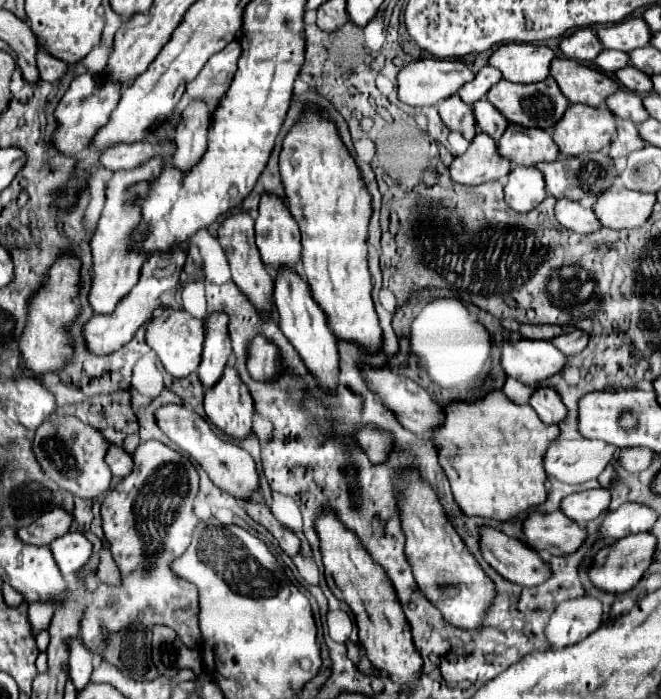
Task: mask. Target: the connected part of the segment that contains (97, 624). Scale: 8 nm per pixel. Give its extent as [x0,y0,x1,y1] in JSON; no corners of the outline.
[80,441,198,653]

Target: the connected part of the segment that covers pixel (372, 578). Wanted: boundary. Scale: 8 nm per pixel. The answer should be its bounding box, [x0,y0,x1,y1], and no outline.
[314,511,422,681]

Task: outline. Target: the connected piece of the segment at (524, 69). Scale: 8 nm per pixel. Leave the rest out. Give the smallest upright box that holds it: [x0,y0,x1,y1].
[488,43,554,83]

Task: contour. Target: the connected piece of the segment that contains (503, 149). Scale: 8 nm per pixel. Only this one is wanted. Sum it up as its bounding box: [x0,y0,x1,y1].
[498,125,558,167]

